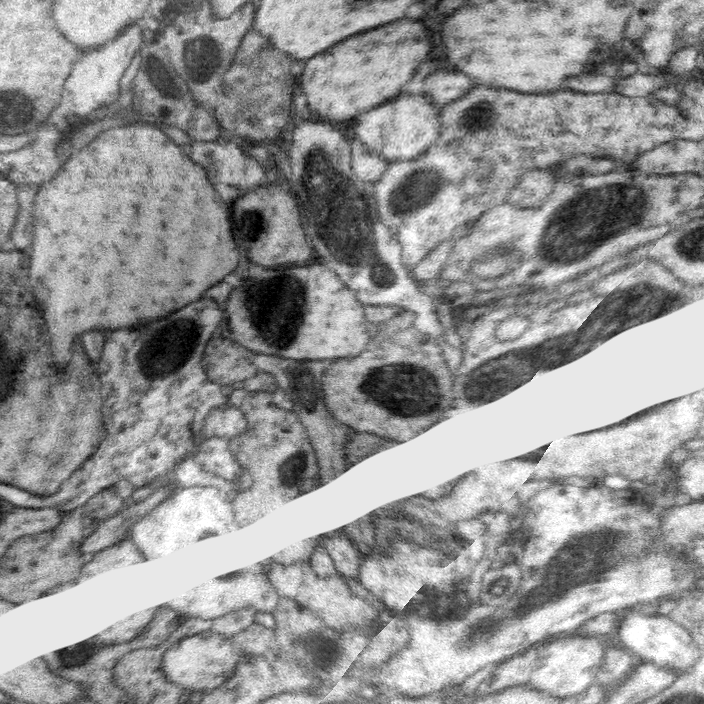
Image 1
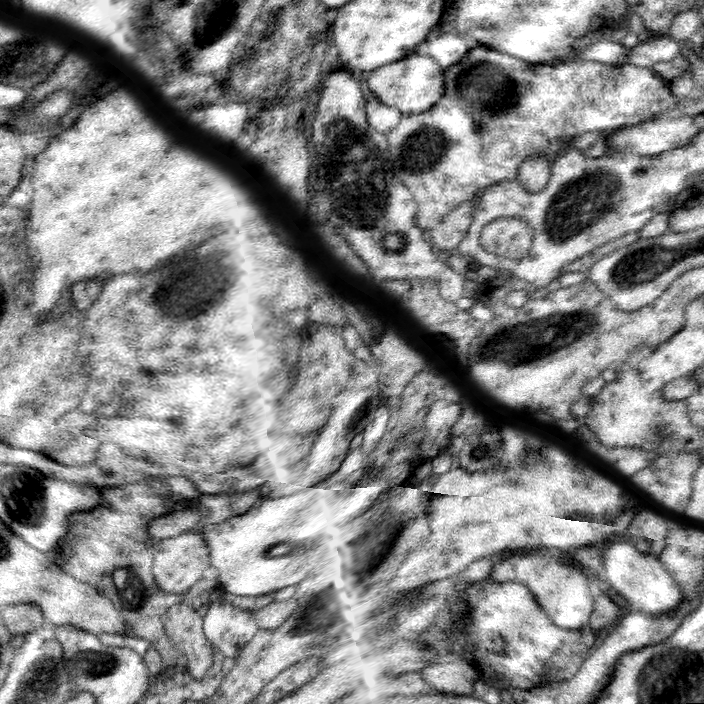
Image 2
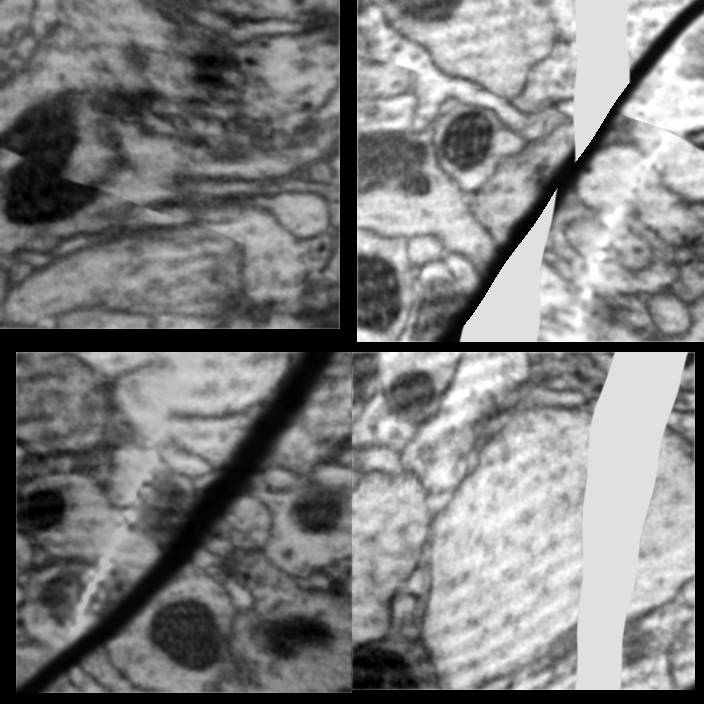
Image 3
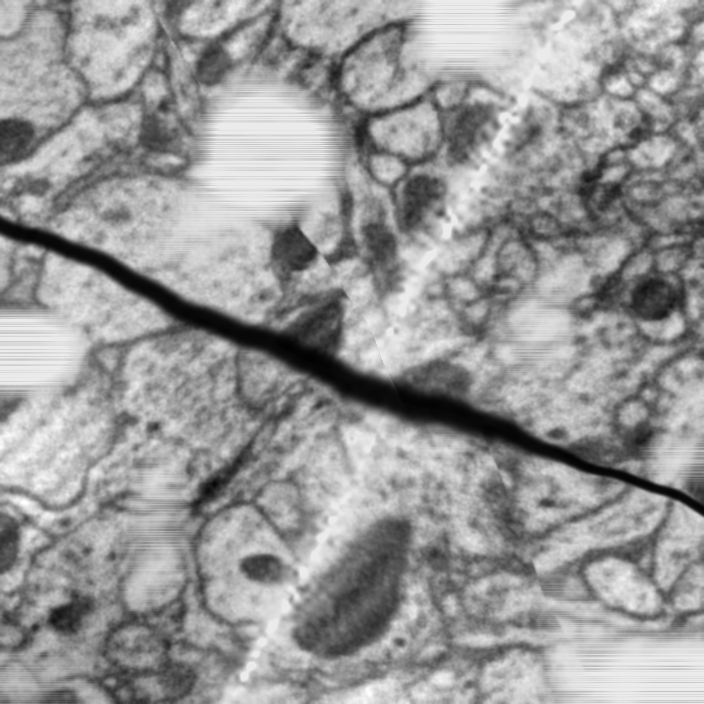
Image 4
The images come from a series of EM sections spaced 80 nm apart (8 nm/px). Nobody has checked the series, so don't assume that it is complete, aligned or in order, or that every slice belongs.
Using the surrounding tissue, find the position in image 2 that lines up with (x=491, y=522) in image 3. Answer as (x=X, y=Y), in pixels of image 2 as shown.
(x=94, y=163)

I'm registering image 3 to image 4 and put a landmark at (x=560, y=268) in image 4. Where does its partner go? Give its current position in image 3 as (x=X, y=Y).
(x=293, y=535)

